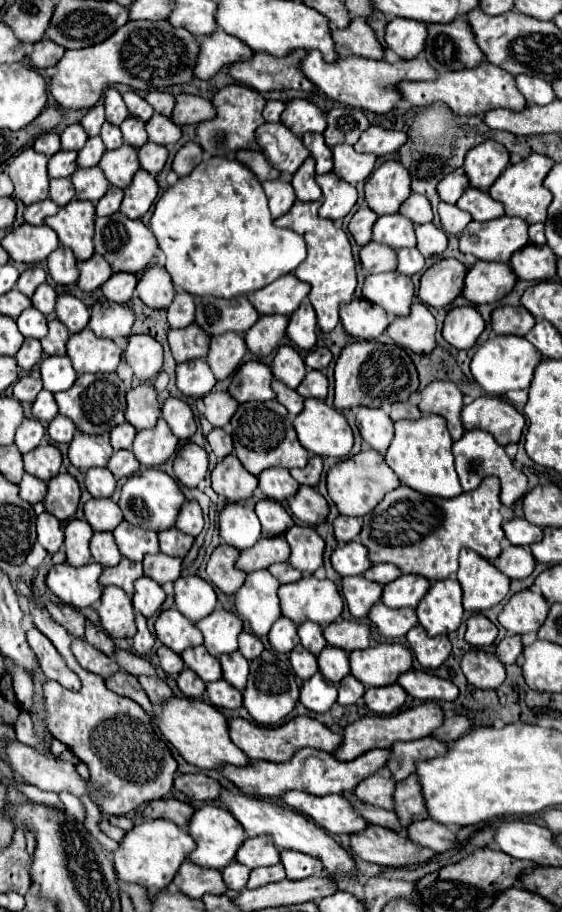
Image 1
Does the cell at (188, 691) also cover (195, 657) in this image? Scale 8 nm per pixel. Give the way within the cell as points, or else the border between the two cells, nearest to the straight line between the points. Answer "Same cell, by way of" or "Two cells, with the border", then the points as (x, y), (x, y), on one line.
Two cells, with the border (185, 668), (189, 668), (191, 669), (191, 671), (197, 673), (197, 675), (206, 684)

